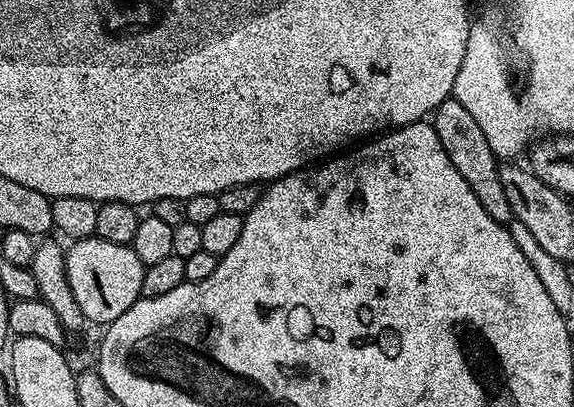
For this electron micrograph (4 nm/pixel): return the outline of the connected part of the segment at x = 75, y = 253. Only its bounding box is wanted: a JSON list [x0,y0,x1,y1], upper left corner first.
[66,237,146,325]

